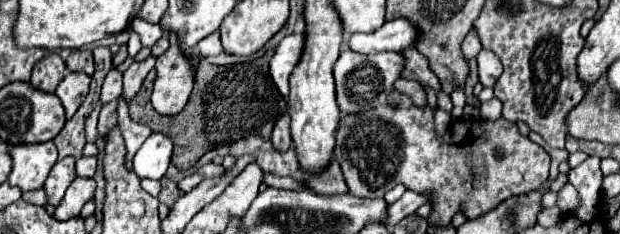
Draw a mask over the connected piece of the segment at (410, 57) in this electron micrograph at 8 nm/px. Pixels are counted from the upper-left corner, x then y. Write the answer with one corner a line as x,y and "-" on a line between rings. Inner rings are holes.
403,49
401,55
405,57
405,69
401,71
401,77
423,81
423,83
431,85
435,91
441,89
441,83
439,83
437,75
429,69
425,57
421,53
417,53
417,49

